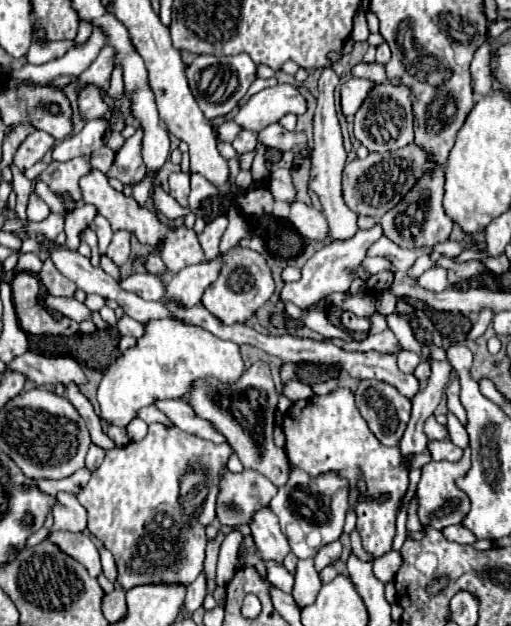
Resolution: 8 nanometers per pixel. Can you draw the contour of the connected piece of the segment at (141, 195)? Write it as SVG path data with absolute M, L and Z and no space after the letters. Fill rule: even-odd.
M145 176L135 188L133 188L133 198L139 206L143 206L147 200L149 200L149 194L151 194L151 178Z

